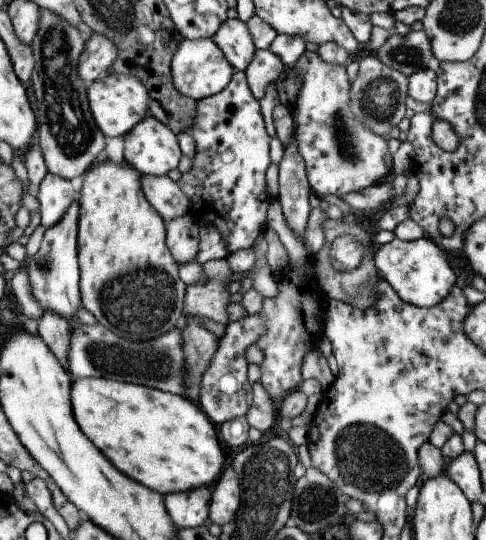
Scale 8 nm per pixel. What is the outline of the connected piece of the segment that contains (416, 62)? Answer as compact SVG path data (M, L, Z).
M408 30L404 35L391 33L388 39L375 51L375 56L383 63L386 68L396 70L408 77L419 69L431 69L436 71L439 61L432 55L428 37L422 30Z

